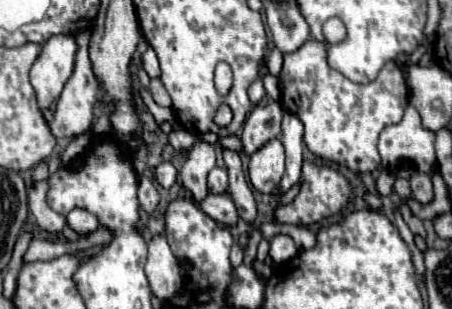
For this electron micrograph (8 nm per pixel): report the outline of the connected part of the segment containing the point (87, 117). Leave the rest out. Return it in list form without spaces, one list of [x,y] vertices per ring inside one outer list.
[[[82,31],[76,35],[78,41],[78,55],[76,55],[76,67],[70,77],[70,81],[64,85],[64,91],[58,99],[56,111],[54,111],[54,121],[52,121],[52,135],[62,139],[62,137],[76,137],[82,135],[90,129],[92,123],[92,105],[98,101],[98,81],[90,69],[90,59],[88,59],[88,41],[90,41],[90,31]]]

